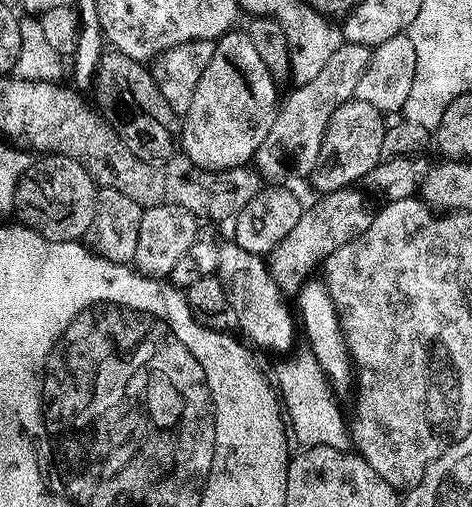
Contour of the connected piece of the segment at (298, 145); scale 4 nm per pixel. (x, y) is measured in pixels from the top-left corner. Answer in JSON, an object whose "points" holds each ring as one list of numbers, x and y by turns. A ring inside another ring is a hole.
{"points":[[345,43,328,57,324,69,316,73,312,81,297,86,290,96,281,100,276,121,272,121,272,129,268,129,268,137,260,141,260,149,252,160,253,166,270,185,294,185,298,178,309,180,316,169,320,157,320,145,324,141,324,133,328,129,328,121,332,121,332,113,344,105,344,101,356,96,356,85,360,85,360,77,368,69,371,48,359,43]]}

